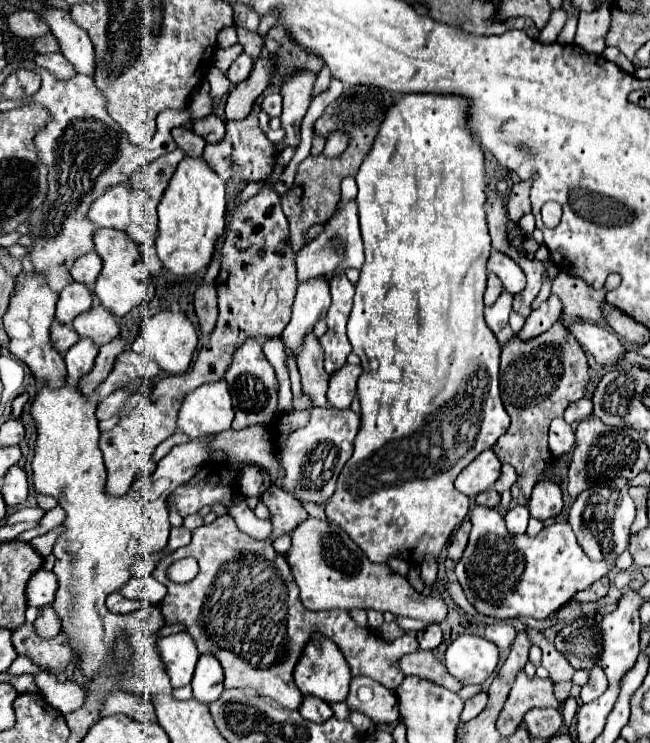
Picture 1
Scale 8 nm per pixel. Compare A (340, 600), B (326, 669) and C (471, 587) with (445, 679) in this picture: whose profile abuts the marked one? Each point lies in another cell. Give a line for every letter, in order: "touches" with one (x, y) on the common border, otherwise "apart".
A: apart
B: apart
C: apart

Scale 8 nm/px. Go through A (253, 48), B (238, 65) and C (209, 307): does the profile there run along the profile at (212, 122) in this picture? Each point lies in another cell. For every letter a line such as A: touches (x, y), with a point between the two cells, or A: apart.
A: apart
B: apart
C: apart

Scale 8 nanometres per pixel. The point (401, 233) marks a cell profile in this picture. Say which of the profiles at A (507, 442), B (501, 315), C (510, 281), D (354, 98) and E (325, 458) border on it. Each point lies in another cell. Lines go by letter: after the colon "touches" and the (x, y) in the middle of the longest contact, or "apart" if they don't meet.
A: touches (501, 400)
B: touches (490, 329)
C: touches (486, 262)
D: touches (375, 136)
E: touches (346, 461)

